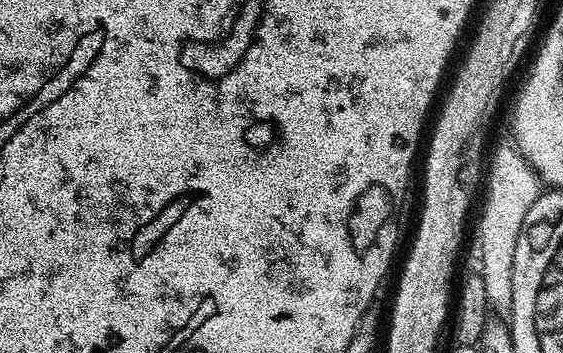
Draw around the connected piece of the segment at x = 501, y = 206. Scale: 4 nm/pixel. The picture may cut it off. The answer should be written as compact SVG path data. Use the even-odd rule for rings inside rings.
M515 143L500 144L496 148L496 153L491 153L490 164L492 169L487 169L486 184L488 180L488 197L484 200L484 213L480 216L480 265L478 271L482 282L486 282L486 298L488 307L493 313L511 313L512 299L514 298L514 246L518 246L518 234L522 230L522 222L534 206L534 202L542 194L542 181L536 175L536 171L528 164L527 158L523 156Z

